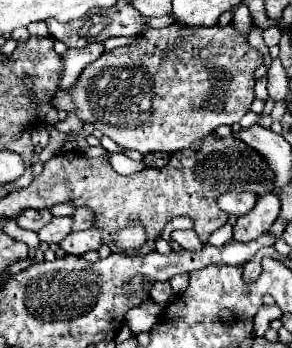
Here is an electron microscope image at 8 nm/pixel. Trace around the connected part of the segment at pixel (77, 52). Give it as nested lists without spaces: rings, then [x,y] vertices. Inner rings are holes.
[[[90,43],[82,49],[68,49],[64,53],[64,75],[60,81],[60,89],[68,89],[72,87],[72,83],[78,79],[80,71],[92,63],[94,59],[98,59],[104,53],[104,45],[102,43]]]

